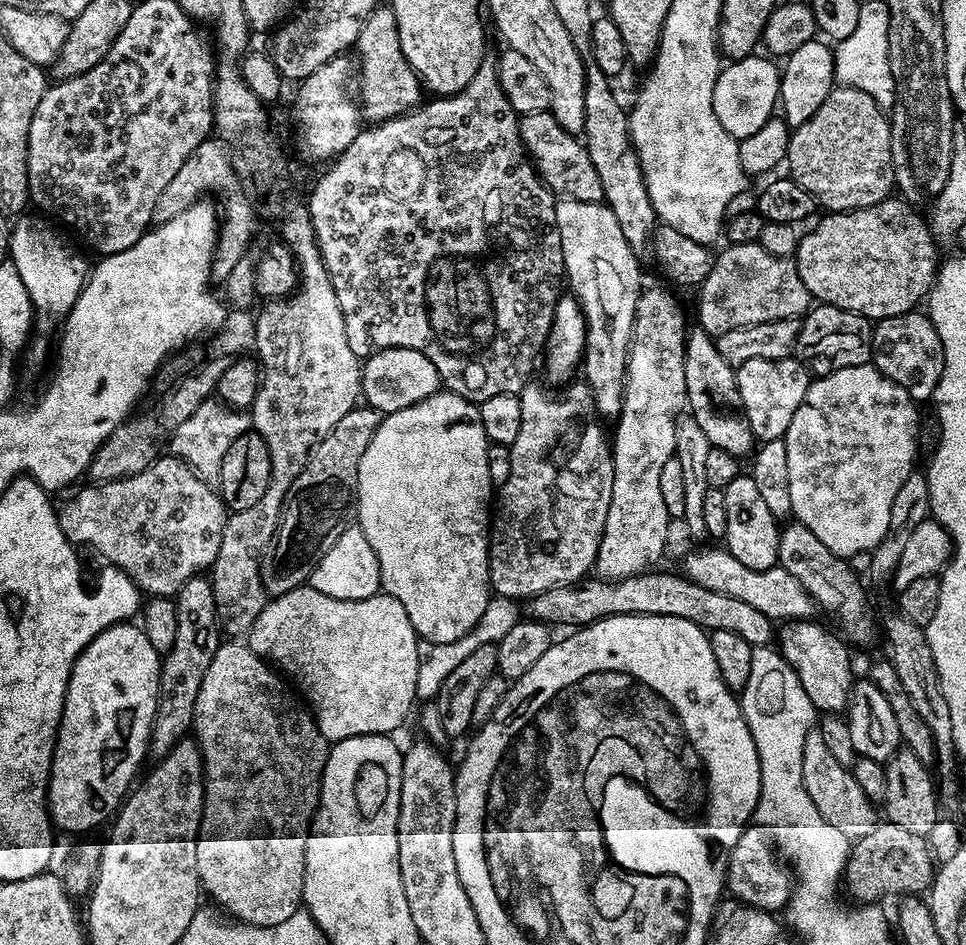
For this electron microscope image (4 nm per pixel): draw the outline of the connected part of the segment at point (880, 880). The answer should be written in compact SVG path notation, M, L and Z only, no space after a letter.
M878 822L866 838L855 841L848 853L848 864L842 877L843 887L853 896L853 901L874 904L883 896L902 898L911 894L924 894L932 886L934 857L928 841L918 834L910 834L903 826Z

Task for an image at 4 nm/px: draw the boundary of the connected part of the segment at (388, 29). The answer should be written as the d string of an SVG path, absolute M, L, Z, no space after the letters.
M378 6L372 11L370 18L366 18L362 26L362 34L356 39L354 48L355 51L360 51L360 56L358 55L358 103L365 121L392 120L395 116L403 116L404 113L411 112L421 103L422 81L402 54L402 46L398 42L398 22L390 6Z

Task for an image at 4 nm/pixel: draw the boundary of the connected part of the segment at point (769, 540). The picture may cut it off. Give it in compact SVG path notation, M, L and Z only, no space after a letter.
M741 474L723 490L726 498L726 534L722 540L728 552L734 554L742 566L750 566L750 570L761 572L777 567L781 525L766 506L752 475Z

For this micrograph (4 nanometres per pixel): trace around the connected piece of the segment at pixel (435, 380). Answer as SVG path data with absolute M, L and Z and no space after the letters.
M383 348L363 361L360 374L360 391L365 405L381 414L406 410L436 392L441 391L442 381L434 362L418 350Z

